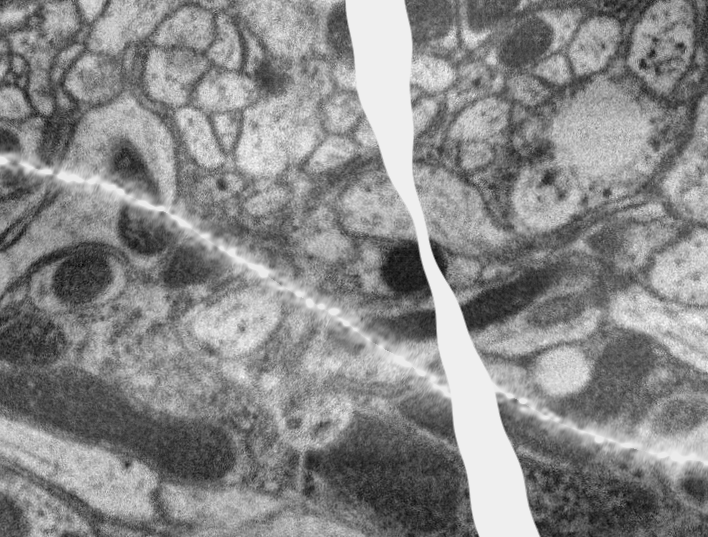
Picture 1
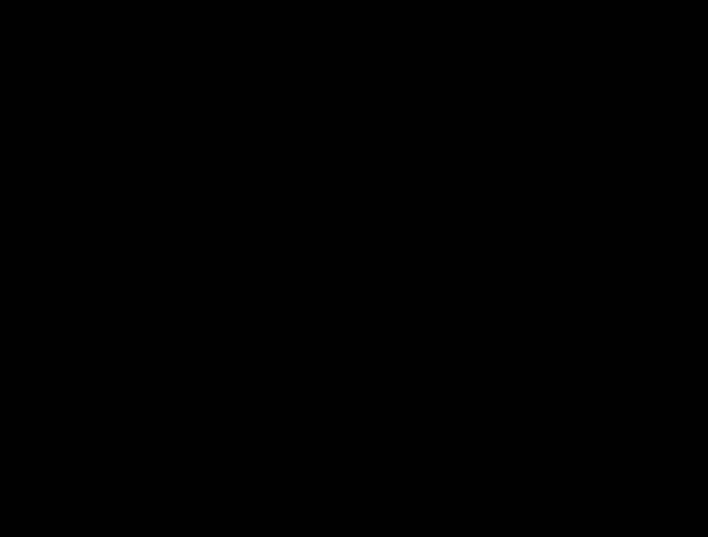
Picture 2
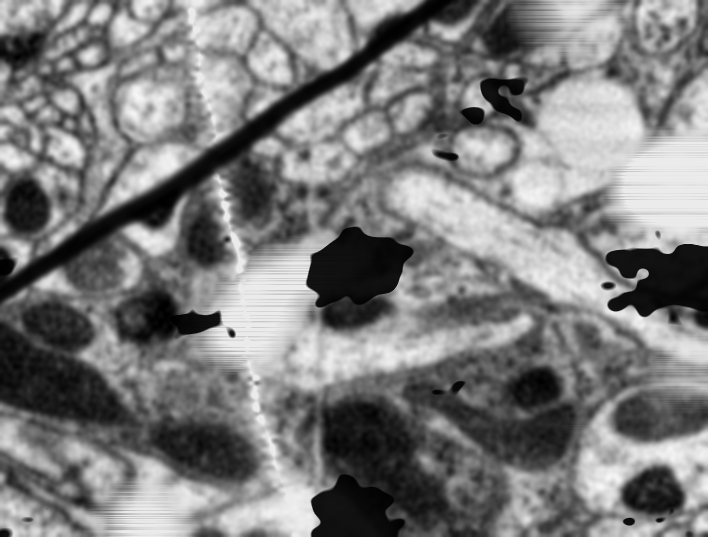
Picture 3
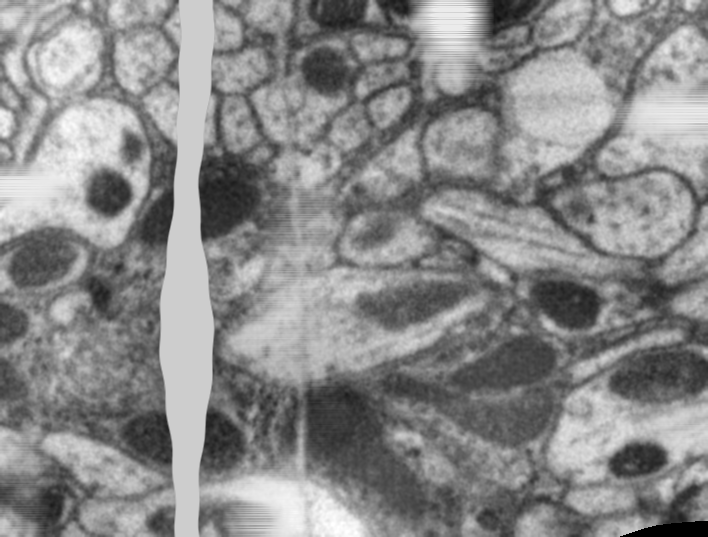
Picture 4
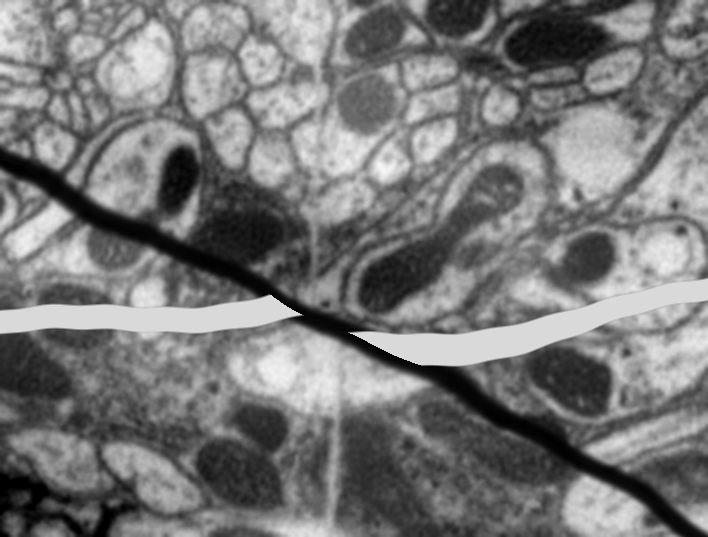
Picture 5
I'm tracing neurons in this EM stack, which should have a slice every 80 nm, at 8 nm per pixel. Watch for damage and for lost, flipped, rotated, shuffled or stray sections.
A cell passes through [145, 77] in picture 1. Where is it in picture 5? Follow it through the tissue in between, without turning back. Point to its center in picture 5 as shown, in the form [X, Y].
[211, 80]

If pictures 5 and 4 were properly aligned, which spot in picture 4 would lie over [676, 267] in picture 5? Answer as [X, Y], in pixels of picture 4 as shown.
[661, 215]

